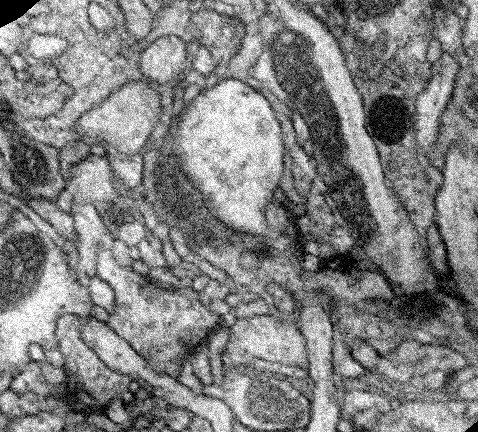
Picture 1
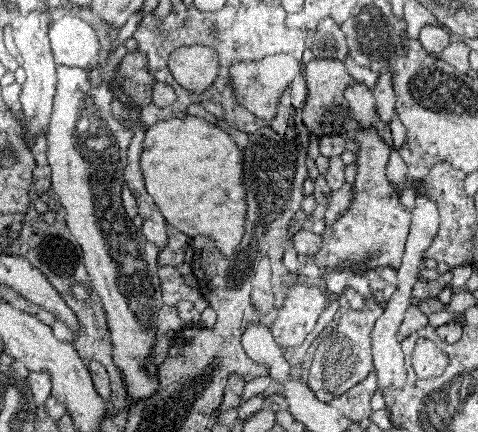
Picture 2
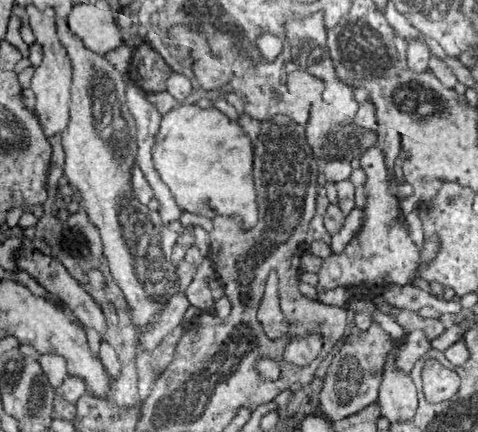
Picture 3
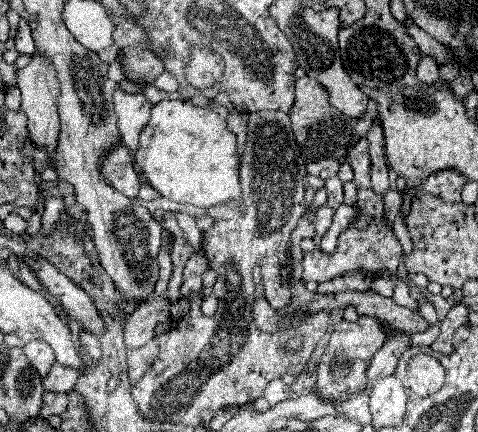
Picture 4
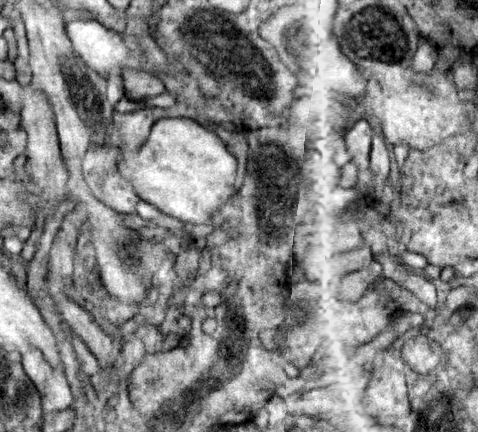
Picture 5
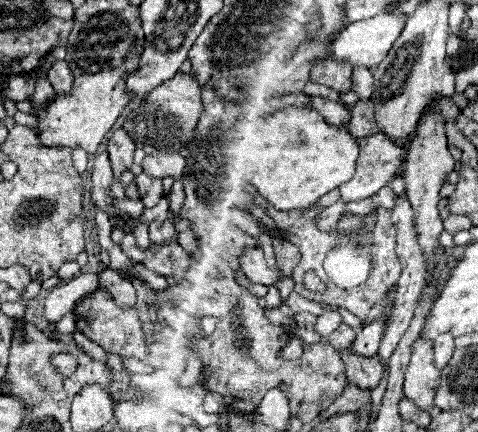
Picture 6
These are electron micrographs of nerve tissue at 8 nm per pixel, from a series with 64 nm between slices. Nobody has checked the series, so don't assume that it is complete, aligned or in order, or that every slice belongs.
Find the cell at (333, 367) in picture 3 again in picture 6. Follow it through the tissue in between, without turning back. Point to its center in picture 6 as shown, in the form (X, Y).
(116, 329)

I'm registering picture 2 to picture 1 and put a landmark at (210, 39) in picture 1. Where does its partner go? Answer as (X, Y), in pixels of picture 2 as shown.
(143, 80)

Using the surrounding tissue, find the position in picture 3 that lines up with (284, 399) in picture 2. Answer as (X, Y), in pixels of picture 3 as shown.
(292, 422)

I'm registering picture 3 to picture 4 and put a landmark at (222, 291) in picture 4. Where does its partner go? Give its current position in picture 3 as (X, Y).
(234, 296)

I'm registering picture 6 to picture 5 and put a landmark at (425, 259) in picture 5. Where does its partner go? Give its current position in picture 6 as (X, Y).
(55, 269)

